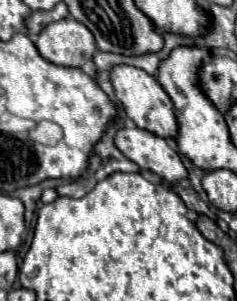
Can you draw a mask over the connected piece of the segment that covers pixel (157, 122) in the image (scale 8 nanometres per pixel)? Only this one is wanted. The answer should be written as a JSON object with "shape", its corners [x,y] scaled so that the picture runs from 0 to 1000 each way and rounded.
{"shape":[[[494,213],[468,226],[460,266],[477,279],[485,326],[527,359],[527,379],[603,432],[629,432],[679,458],[738,458],[747,445],[747,399],[730,379],[730,346],[713,339],[713,319],[696,299],[679,299],[671,272],[629,252],[612,233],[544,219],[544,213]]]}

